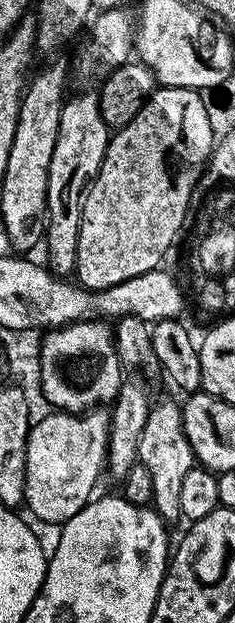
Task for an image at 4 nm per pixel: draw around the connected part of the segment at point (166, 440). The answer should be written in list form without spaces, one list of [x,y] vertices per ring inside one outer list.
[[[163,402],[160,406],[152,405],[142,429],[138,465],[144,466],[150,479],[153,480],[153,496],[151,502],[153,509],[163,517],[164,522],[174,524],[180,521],[181,515],[181,488],[185,481],[185,475],[197,465],[195,453],[189,444],[183,431],[183,411],[180,403]]]

